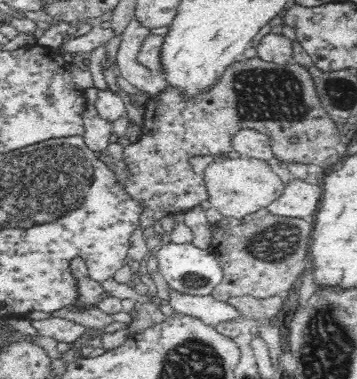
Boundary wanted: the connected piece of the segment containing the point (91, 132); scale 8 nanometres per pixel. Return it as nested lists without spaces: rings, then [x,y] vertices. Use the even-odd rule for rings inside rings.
[[[96,87],[84,90],[86,98],[86,110],[83,115],[83,126],[85,129],[83,138],[86,147],[91,152],[102,153],[110,144],[112,126],[107,124],[98,113],[95,102],[98,100],[99,90]]]

